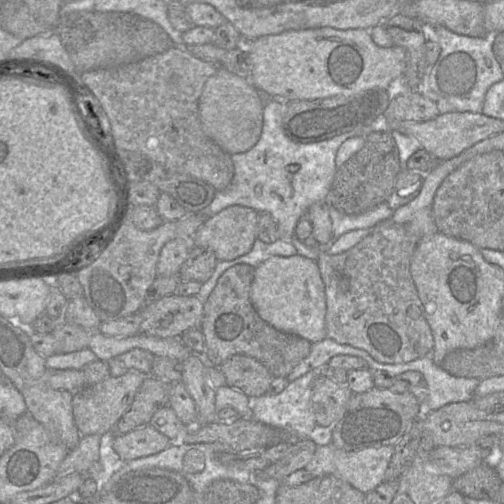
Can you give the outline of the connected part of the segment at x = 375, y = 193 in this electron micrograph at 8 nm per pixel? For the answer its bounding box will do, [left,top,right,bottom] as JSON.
[325,131,402,215]

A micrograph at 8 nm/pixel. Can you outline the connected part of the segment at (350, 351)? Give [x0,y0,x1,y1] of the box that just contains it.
[286,337,390,382]

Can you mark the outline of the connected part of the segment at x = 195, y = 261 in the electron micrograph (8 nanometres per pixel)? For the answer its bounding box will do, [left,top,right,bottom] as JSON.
[178,245,217,284]

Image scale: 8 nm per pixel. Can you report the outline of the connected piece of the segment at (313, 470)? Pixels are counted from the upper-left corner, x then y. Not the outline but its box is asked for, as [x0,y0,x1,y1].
[304,444,395,495]

